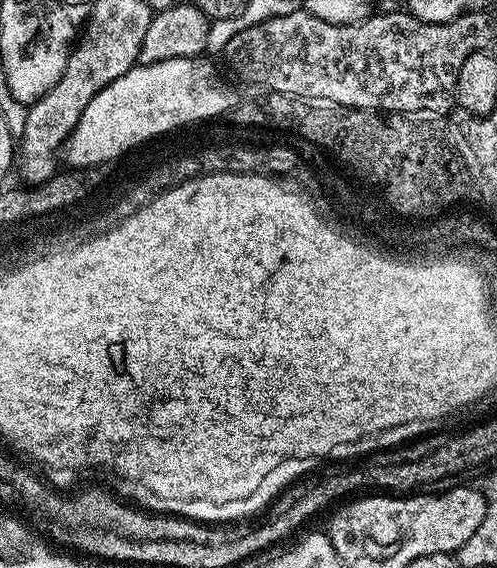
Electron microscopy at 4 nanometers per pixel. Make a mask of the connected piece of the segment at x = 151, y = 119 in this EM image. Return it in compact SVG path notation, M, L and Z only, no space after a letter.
M203 55L198 57L182 57L181 59L165 59L161 63L153 63L152 65L136 64L135 68L130 69L125 75L113 79L113 83L106 85L102 91L92 99L89 107L85 107L85 111L81 115L77 127L73 127L73 131L67 136L66 143L63 144L61 150L62 160L72 169L85 169L93 165L100 165L106 161L118 161L120 157L130 153L131 150L139 148L140 145L146 145L147 142L153 139L153 135L161 135L163 129L171 129L171 125L179 125L179 121L190 121L191 117L205 117L206 113L220 113L220 110L227 109L227 104L232 102L233 96L231 92L229 92L229 87L219 85L219 80L216 78L215 73L211 73L209 65L210 60Z

